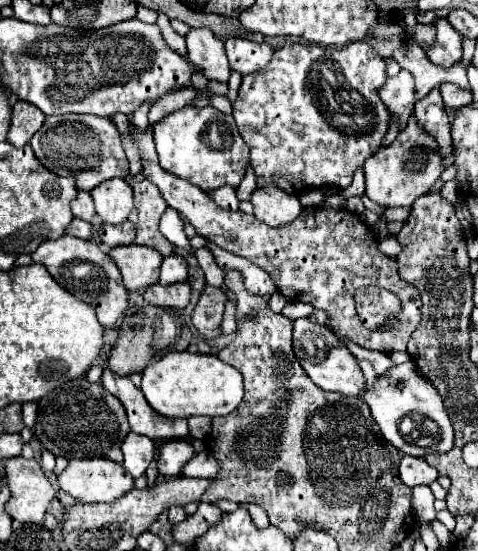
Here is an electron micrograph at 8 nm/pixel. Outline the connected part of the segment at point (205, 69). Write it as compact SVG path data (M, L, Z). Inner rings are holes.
M191 28L185 40L189 50L189 60L195 66L201 66L201 72L207 80L217 80L217 82L229 80L231 66L225 56L225 46L221 40L213 36L211 30Z

